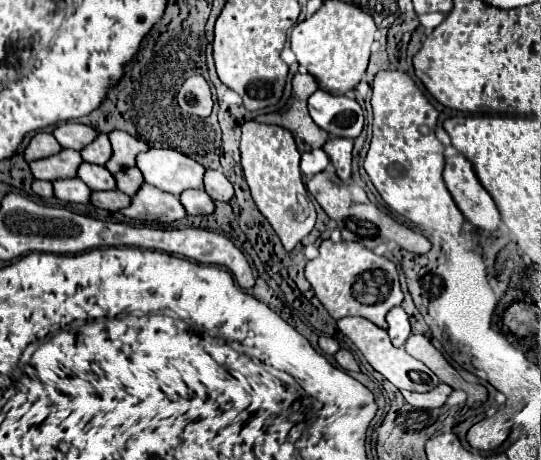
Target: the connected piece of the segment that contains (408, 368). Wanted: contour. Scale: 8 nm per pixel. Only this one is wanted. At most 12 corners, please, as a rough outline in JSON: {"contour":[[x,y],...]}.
{"contour":[[364,317],[338,329],[400,391],[434,389],[440,379]]}

